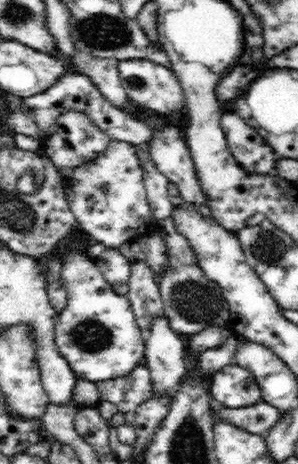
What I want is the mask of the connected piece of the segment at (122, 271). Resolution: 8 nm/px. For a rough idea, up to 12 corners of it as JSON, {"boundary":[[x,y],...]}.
{"boundary":[[107,247],[94,263],[121,296],[129,292],[130,262]]}

